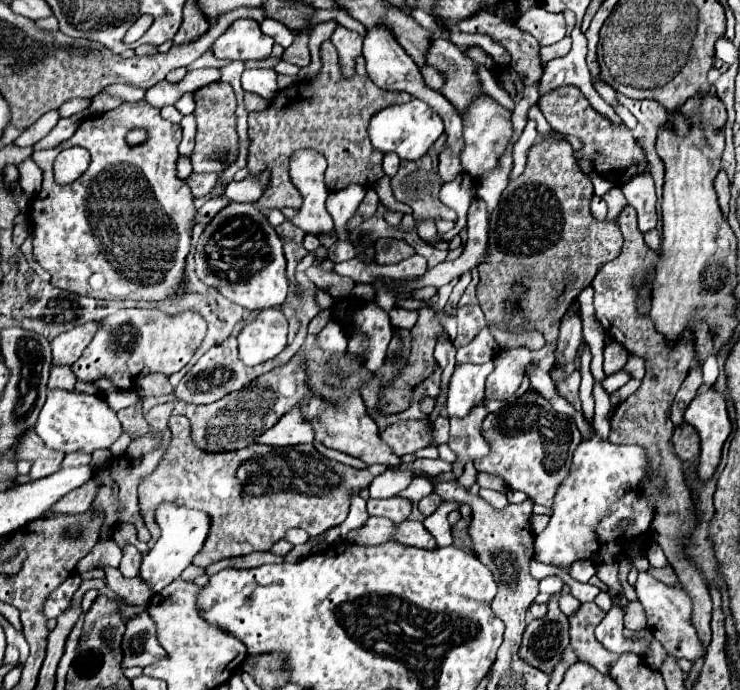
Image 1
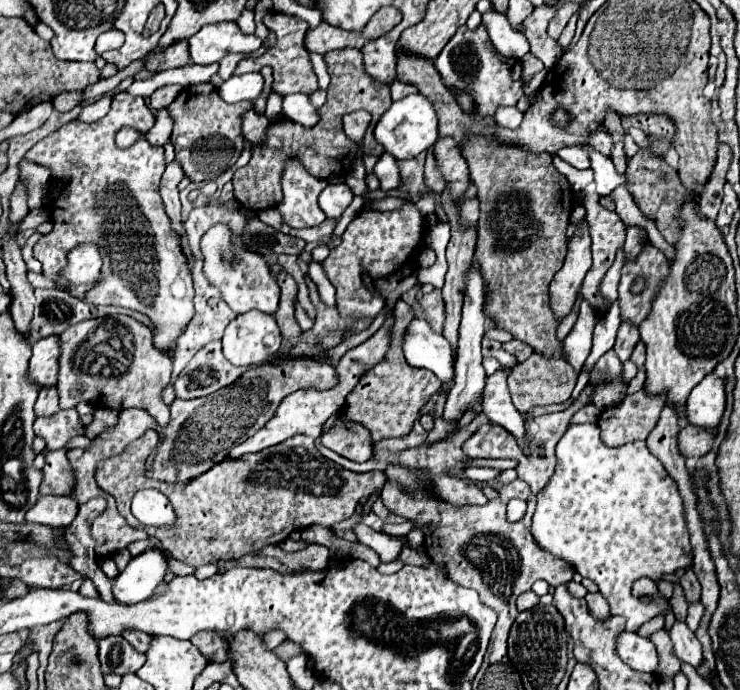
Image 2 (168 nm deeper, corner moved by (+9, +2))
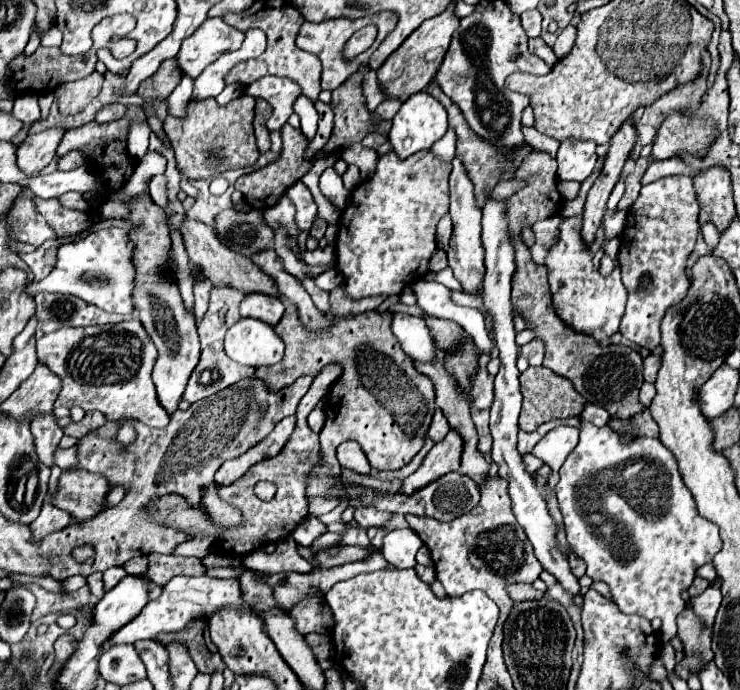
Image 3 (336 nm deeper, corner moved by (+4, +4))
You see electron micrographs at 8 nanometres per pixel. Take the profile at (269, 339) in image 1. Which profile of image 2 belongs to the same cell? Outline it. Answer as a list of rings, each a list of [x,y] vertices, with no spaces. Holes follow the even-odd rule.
[[[250,310],[236,316],[224,330],[224,356],[234,366],[256,366],[270,360],[282,342],[274,316]]]

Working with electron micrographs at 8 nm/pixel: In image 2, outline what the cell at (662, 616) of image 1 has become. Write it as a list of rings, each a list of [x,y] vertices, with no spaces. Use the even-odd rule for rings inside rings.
[[[676,620],[672,624],[672,628],[668,630],[668,634],[674,644],[674,656],[696,668],[702,662],[702,646],[700,646],[696,634],[686,626],[684,620]]]

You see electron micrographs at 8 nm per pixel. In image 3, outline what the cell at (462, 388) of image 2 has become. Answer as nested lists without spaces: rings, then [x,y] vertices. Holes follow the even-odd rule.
[[[459,156],[453,158],[453,172],[449,178],[451,184],[451,222],[453,222],[453,234],[447,250],[447,262],[455,274],[455,278],[461,282],[467,294],[473,294],[481,288],[485,264],[483,264],[483,246],[481,246],[481,210],[475,202],[475,192],[473,192],[473,182],[467,176],[467,170],[461,162]]]

